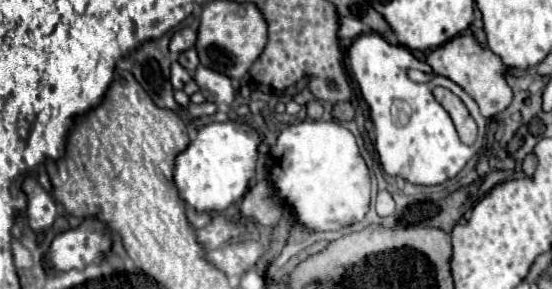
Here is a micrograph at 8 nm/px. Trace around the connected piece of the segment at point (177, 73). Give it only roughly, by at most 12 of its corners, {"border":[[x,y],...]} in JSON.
{"border":[[180,64],[172,66],[172,86],[176,90],[184,88],[184,82],[190,80]]}

